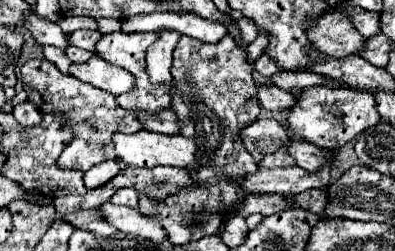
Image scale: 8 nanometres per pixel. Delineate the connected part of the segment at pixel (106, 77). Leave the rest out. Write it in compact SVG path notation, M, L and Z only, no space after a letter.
M96 55L86 63L80 63L80 65L72 63L68 69L68 75L80 79L82 83L90 83L92 87L98 87L102 91L108 91L112 95L126 93L130 91L130 85L134 85L134 77L130 77L130 73L102 61Z

